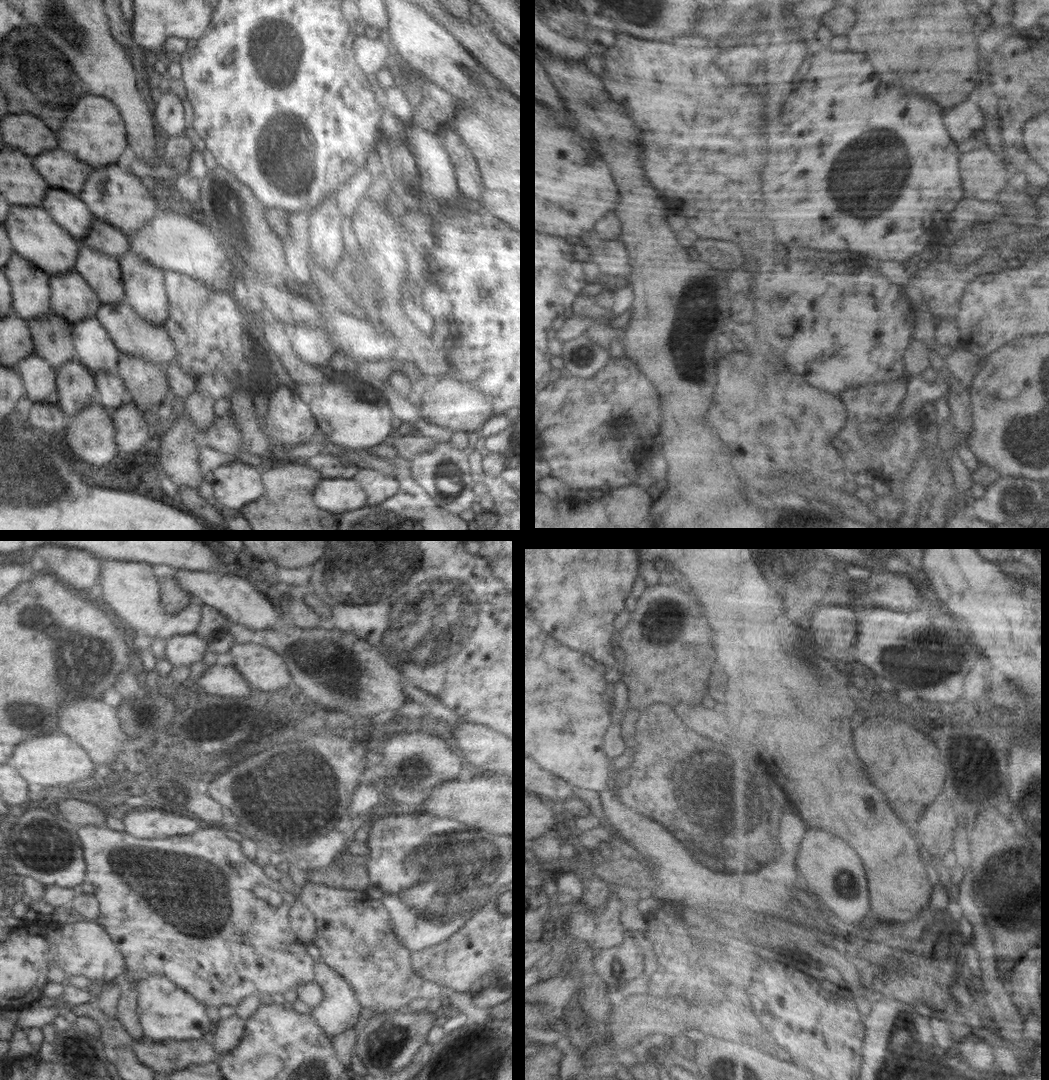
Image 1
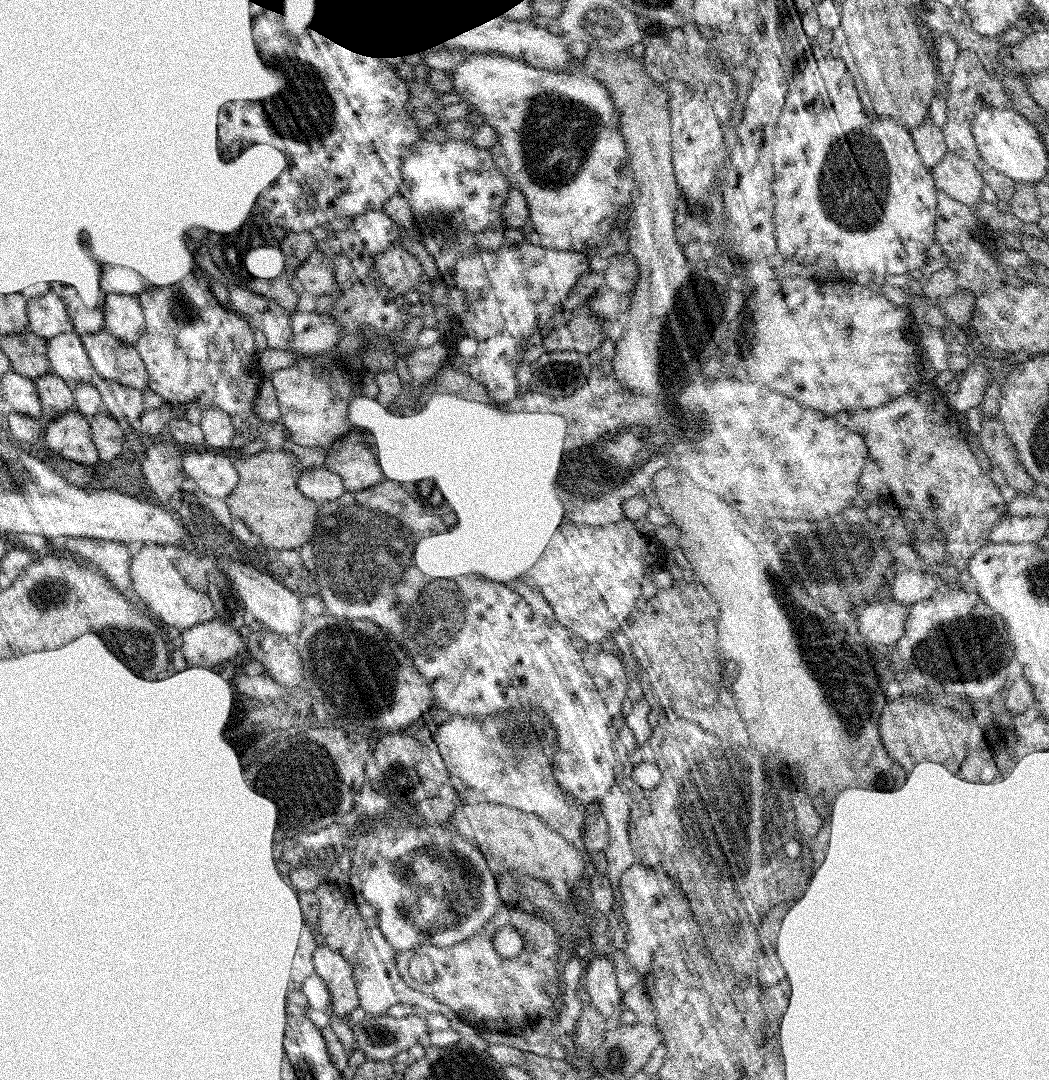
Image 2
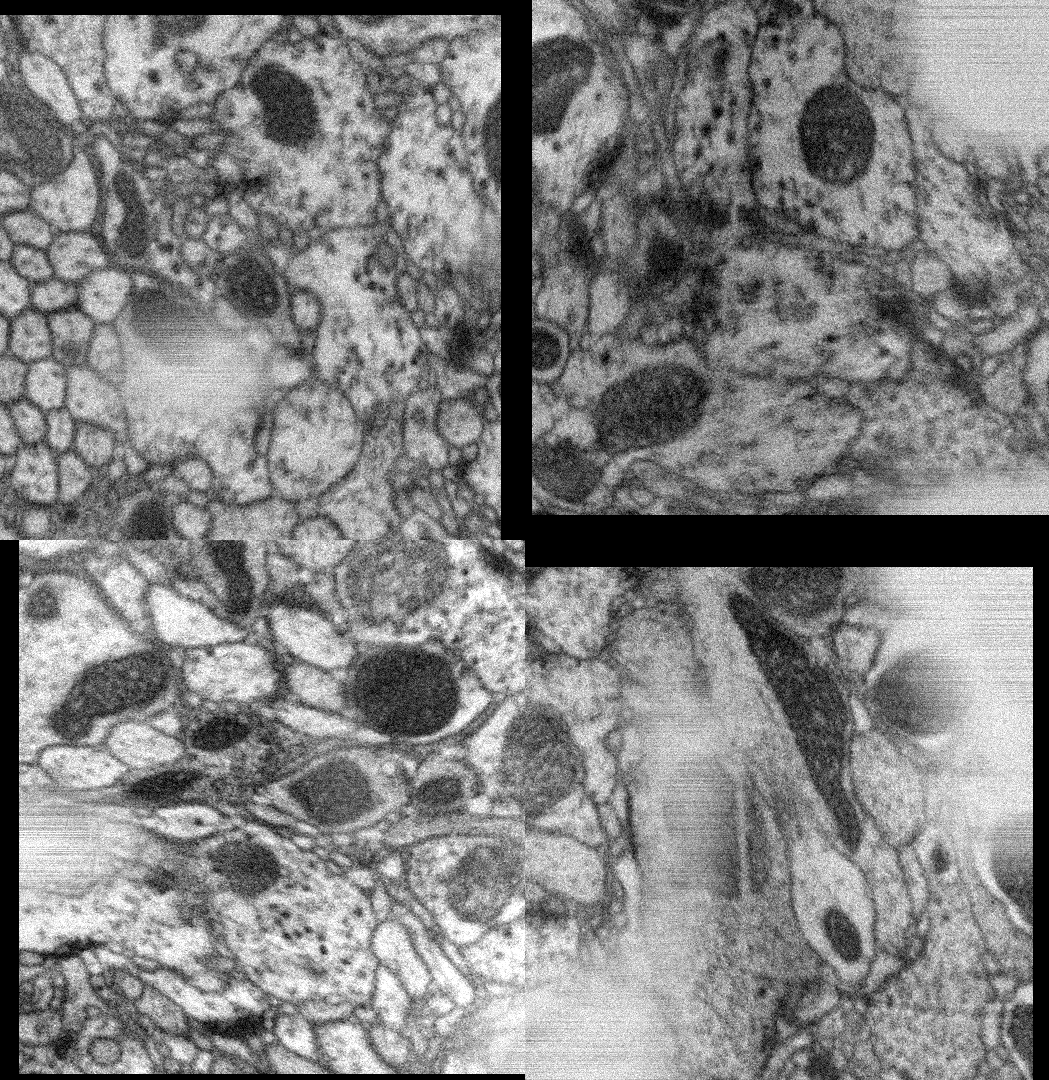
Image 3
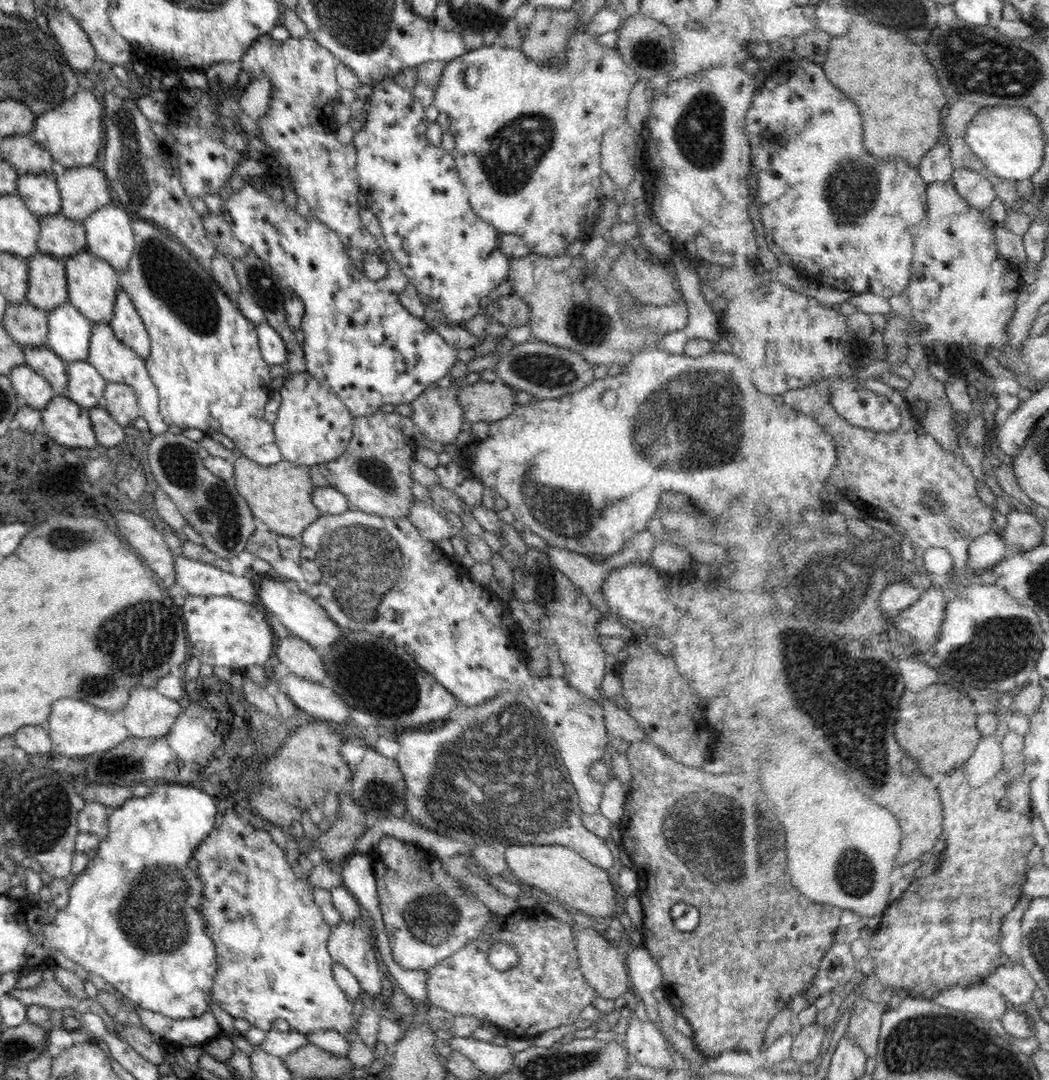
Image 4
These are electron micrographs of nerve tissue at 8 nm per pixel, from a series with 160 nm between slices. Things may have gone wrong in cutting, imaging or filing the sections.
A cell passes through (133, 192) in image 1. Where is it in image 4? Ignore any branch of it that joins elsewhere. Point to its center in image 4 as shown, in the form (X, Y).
(81, 189)

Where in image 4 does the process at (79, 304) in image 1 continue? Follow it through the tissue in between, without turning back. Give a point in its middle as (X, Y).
(47, 286)

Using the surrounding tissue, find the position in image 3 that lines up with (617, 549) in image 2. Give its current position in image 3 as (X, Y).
(594, 575)

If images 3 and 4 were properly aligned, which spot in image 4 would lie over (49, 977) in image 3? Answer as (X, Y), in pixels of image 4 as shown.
(15, 1004)

